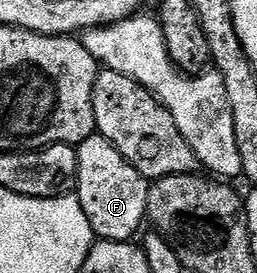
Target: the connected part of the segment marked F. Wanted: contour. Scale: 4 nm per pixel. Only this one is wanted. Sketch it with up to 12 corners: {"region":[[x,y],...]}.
{"region":[[94,134],[75,195],[100,240],[146,224],[149,181]]}

